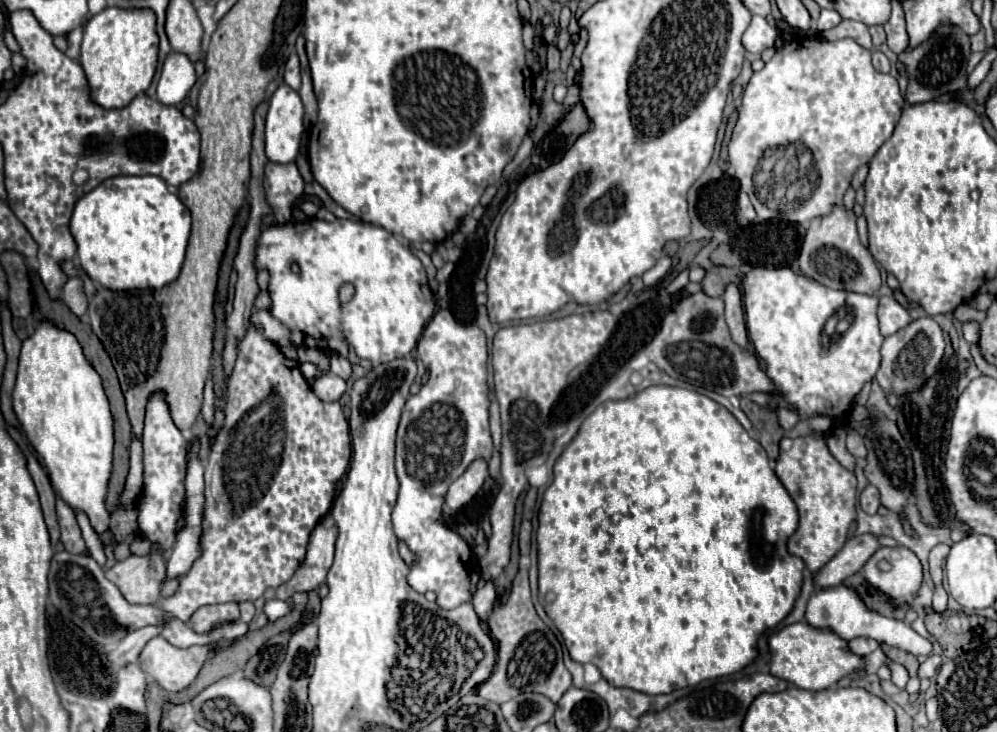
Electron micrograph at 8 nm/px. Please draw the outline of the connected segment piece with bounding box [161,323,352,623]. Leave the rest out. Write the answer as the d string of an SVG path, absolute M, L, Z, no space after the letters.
M251 323L247 327L245 337L237 341L237 359L235 359L231 375L227 377L225 423L223 423L223 429L215 437L215 445L211 449L207 465L205 465L205 523L203 523L205 531L203 531L203 537L201 537L203 553L201 553L201 559L197 559L197 563L193 565L193 571L189 571L189 575L185 575L185 579L181 579L177 593L171 595L169 599L161 599L163 611L169 617L177 617L177 619L187 623L189 617L193 615L193 611L197 611L203 605L209 605L209 603L229 603L229 601L237 601L237 603L241 603L241 601L255 601L255 599L259 599L265 593L265 589L269 589L269 587L277 589L279 585L289 581L293 577L293 573L297 571L297 567L305 559L305 549L307 549L307 541L309 541L309 535L311 535L313 527L317 525L317 521L323 515L329 513L329 507L331 507L331 501L333 501L333 495L335 495L335 485L345 475L345 471L349 467L351 455L352 446L351 435L349 435L349 423L347 423L347 419L343 415L341 405L337 401L331 401L331 403L321 401L313 393L313 389L307 383L307 379L301 375L299 363L287 359L279 351L279 347L271 339L267 339L257 325Z

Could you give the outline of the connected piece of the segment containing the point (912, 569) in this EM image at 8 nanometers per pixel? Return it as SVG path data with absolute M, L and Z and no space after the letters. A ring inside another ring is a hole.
M879 547L861 569L865 581L889 597L893 605L911 605L923 581L923 569L917 555L907 547ZM879 561L891 565L889 571L877 567Z

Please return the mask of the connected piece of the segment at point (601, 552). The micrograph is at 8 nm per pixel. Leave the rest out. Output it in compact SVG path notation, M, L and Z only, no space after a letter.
M653 385L633 397L601 403L579 427L577 435L567 443L553 467L553 483L543 493L539 507L539 601L547 617L555 623L573 661L593 663L607 683L661 695L705 679L731 675L749 665L757 651L757 639L769 627L777 627L793 609L801 591L805 563L791 557L785 543L797 529L797 507L787 489L769 467L765 449L749 437L743 425L713 399L691 389Z

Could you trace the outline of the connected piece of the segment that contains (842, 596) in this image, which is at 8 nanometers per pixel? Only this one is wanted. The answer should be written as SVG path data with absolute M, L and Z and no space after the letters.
M837 585L837 587L829 587L829 589L817 589L807 603L805 619L809 625L813 625L817 629L831 629L835 635L839 635L845 641L855 639L855 637L871 637L879 643L885 643L885 645L891 645L891 647L897 647L903 651L911 651L913 655L931 655L931 641L917 635L901 619L883 617L875 611L867 611L867 607L857 597L857 593L845 585Z

